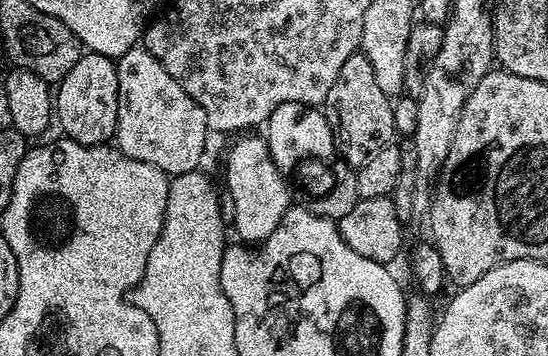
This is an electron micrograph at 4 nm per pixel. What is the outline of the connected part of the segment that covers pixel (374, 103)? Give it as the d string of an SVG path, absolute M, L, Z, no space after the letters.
M360 51L351 54L339 75L335 75L335 83L323 103L324 115L334 135L336 156L354 169L361 169L375 151L394 140L393 107L394 102L375 83L375 70L367 63L365 54Z

